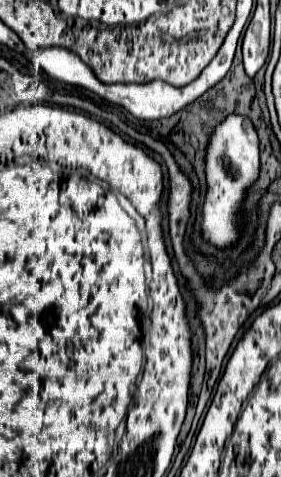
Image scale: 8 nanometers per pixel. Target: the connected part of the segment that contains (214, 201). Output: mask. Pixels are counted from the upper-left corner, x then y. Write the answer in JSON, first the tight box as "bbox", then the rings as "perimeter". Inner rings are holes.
{"bbox":[202,114,258,248],"perimeter":[[[230,114],[216,130],[208,146],[206,154],[206,180],[208,180],[208,194],[206,202],[202,206],[202,232],[204,238],[216,244],[218,248],[224,248],[228,244],[234,244],[236,234],[236,222],[234,214],[240,208],[240,202],[244,198],[246,188],[258,178],[258,134],[246,116]]]}

